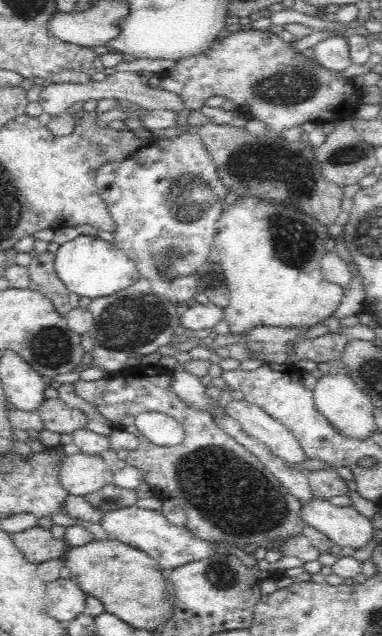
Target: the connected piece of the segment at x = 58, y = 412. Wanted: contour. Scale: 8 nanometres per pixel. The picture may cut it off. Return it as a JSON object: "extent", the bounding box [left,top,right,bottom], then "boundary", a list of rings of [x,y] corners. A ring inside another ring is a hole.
{"extent":[37,398,88,435],"boundary":[[[59,398],[46,399],[37,410],[44,429],[61,435],[85,428],[88,422],[84,411],[67,405]]]}

